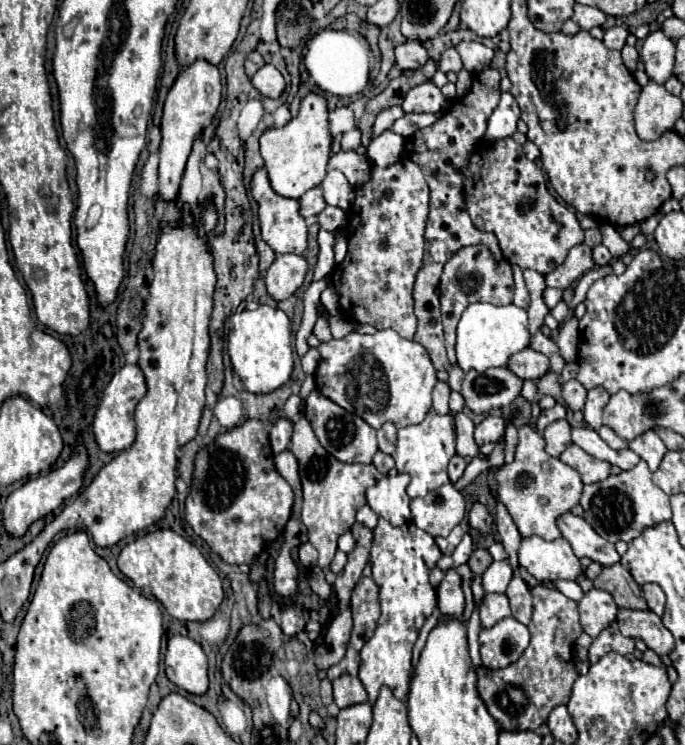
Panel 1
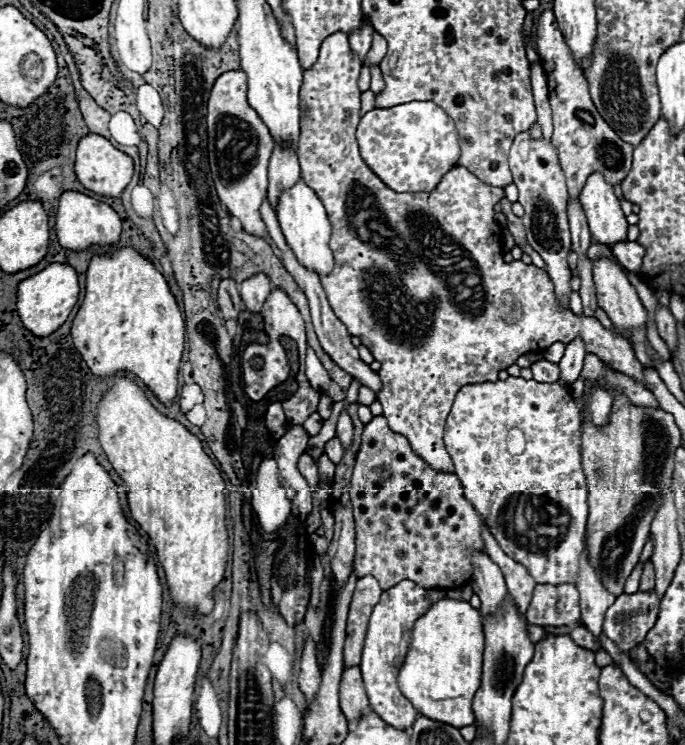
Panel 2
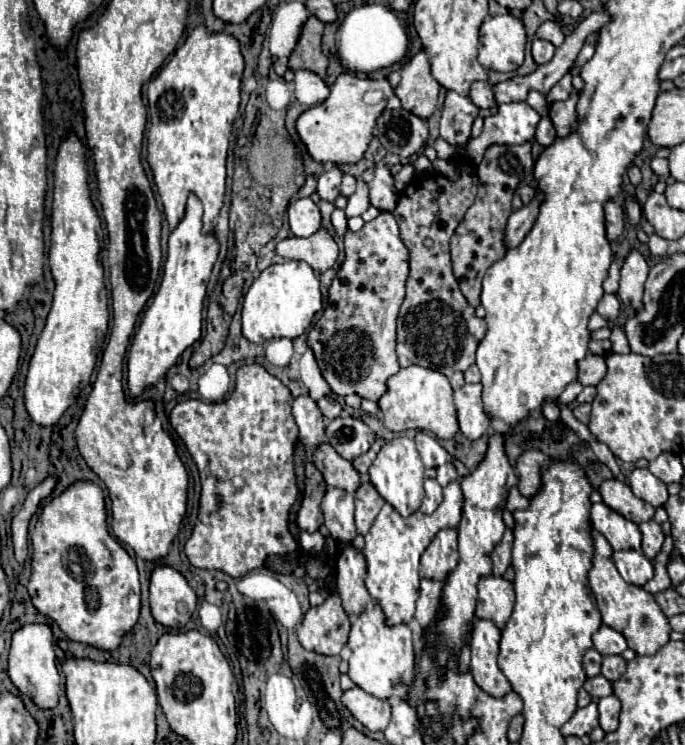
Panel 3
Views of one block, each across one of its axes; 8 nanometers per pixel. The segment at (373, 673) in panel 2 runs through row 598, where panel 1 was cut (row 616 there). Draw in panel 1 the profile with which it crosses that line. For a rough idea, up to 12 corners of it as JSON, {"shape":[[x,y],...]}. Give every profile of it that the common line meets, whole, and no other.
{"shape":[[378,520],[370,550],[380,590],[360,680],[406,698],[412,648],[436,606],[442,552],[418,526]]}

